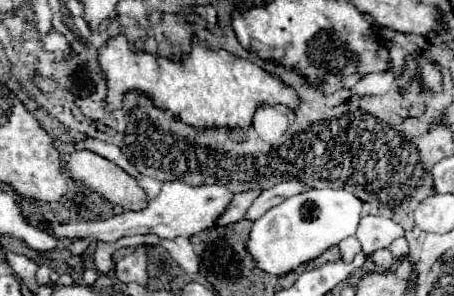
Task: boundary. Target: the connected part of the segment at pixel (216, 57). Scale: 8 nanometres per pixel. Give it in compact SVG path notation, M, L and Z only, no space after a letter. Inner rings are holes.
M118 34L102 44L98 50L98 64L108 88L108 110L118 110L124 94L136 92L148 96L156 108L170 112L174 118L180 118L180 122L196 130L246 130L252 124L256 108L260 106L282 104L294 112L300 104L298 92L292 86L286 86L278 76L262 70L246 58L230 54L224 48L214 50L204 46L196 38L192 38L192 48L184 58L170 60L144 50L136 52L128 38Z

